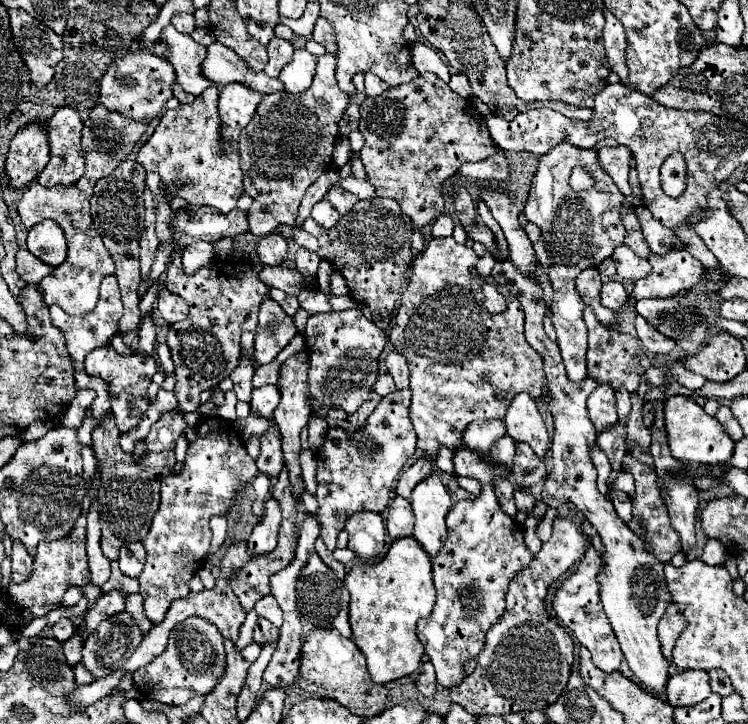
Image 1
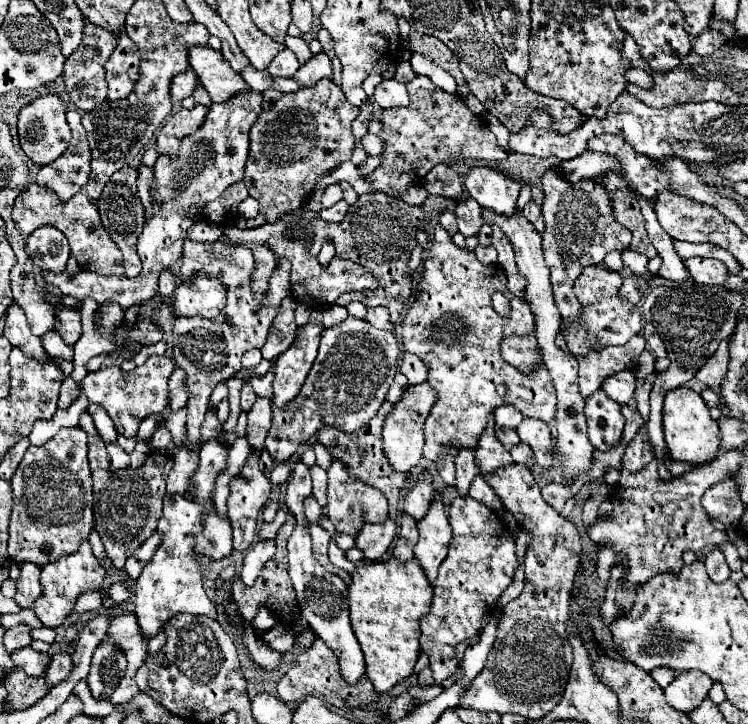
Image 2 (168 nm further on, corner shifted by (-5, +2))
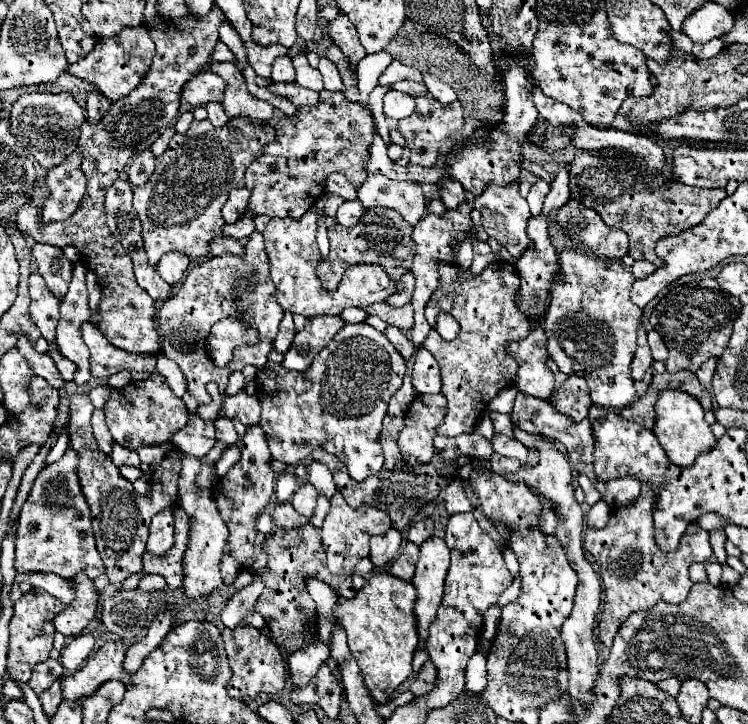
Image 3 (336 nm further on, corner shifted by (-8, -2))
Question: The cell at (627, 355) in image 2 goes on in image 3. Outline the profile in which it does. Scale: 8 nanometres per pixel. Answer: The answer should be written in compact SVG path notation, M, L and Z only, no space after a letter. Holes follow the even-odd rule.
M570 375L556 391L556 409L576 421L582 421L588 415L590 405L592 399L584 375Z

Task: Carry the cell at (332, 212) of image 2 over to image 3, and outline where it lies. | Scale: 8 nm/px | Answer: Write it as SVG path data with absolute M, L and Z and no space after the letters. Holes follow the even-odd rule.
M354 199L354 201L344 201L344 203L340 205L338 213L336 213L336 221L338 221L340 225L344 225L344 227L352 227L352 225L356 225L356 223L360 221L362 213L364 213L364 207L362 207L362 203L360 203L358 199Z

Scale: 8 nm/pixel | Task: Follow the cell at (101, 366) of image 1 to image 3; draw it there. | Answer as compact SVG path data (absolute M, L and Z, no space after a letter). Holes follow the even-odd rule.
M152 373L144 381L132 381L122 389L108 387L108 401L104 405L106 425L116 443L128 449L142 445L158 445L170 439L170 435L188 423L188 409L180 397L174 395L170 385L160 373Z

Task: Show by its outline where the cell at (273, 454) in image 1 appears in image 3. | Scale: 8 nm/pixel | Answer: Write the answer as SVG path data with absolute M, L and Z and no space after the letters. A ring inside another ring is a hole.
M366 323L344 325L344 327L334 335L334 339L332 339L332 341L330 341L330 343L328 343L328 345L316 355L316 359L312 361L308 373L300 373L300 375L296 375L296 373L292 373L292 371L284 371L284 367L282 367L280 363L266 363L264 367L258 369L258 373L256 373L256 381L258 381L258 399L260 399L260 403L262 403L262 419L260 419L260 427L262 427L264 433L266 433L268 447L270 447L270 453L272 453L272 459L278 459L278 461L282 461L282 463L286 463L286 465L298 465L298 463L304 461L308 455L312 455L312 451L314 451L316 447L322 447L322 449L326 449L328 453L334 453L338 459L342 459L342 461L346 463L348 473L350 473L352 479L356 479L356 481L364 481L368 475L376 475L376 473L382 469L382 465L384 465L382 447L380 447L380 443L378 443L378 435L380 435L380 429L382 429L382 419L384 419L384 415L386 415L386 409L388 409L388 401L390 401L390 397L392 397L392 395L400 389L400 385L402 385L402 377L404 377L404 373L406 373L406 361L404 361L402 355L396 351L396 347L386 339L384 333L372 329L372 327L366 325Z

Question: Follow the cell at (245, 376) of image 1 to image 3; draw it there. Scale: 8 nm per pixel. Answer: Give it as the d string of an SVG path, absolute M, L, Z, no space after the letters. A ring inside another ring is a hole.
M240 391L240 393L224 399L220 417L228 417L228 419L238 417L244 425L256 425L256 423L260 423L260 411L262 409L260 409L258 397L252 397L252 395L246 395L244 391Z

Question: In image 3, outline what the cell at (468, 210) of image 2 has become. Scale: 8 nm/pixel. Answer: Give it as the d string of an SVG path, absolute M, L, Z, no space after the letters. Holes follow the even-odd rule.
M446 179L446 181L442 183L440 197L442 197L442 203L444 203L446 209L456 209L456 207L466 199L466 193L464 193L464 187L460 187L458 181Z

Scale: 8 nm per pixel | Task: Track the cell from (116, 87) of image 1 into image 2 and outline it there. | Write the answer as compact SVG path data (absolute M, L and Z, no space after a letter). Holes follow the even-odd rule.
M185 71L181 75L177 75L173 81L171 81L171 99L173 103L179 103L183 101L185 97L191 97L195 87L197 87L197 75L193 75L193 71Z

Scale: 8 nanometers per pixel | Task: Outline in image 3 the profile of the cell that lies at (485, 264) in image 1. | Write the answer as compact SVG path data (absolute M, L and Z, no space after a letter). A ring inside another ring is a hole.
M464 203L464 207L460 207L460 211L446 211L444 217L438 215L426 215L420 219L420 223L414 227L412 239L416 243L416 255L414 255L414 263L412 263L412 273L416 277L416 289L414 289L414 297L412 297L412 305L414 305L414 327L412 327L412 341L414 345L422 345L422 341L426 339L430 325L424 319L424 307L432 295L432 291L438 287L438 271L436 271L436 263L438 261L454 261L452 255L452 245L456 241L462 241L467 237L473 238L473 252L480 255L490 255L492 249L487 242L478 241L477 231L470 219L470 205Z

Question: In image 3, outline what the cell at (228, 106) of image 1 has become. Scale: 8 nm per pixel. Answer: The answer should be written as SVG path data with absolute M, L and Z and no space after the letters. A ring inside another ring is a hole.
M234 117L222 127L210 125L208 119L194 121L186 133L176 133L170 139L166 153L156 159L156 171L152 173L152 179L144 187L134 187L134 207L142 221L143 245L151 265L158 265L160 257L168 251L180 251L190 259L208 255L210 239L218 237L224 227L220 209L226 203L230 189L244 187L246 167L262 155L264 145L268 145L272 139L272 125L248 121L246 117Z

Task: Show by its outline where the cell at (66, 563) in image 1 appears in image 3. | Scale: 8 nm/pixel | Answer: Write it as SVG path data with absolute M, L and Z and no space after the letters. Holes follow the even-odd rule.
M84 571L70 579L72 589L76 591L76 599L66 605L54 619L52 625L58 633L76 637L94 617L98 611L98 589L92 579Z

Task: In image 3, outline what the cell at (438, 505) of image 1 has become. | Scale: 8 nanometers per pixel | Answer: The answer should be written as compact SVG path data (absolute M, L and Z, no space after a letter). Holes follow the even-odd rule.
M432 535L420 545L420 559L416 563L416 573L412 577L412 583L418 589L418 599L414 607L414 613L418 617L418 635L420 635L418 647L422 647L428 635L426 629L436 617L436 609L442 601L442 587L448 565L450 565L450 553L442 537Z

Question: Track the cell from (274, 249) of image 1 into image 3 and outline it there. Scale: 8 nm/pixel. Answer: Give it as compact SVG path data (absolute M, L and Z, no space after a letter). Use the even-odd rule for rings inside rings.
M254 231L246 245L244 257L236 257L236 255L210 257L208 261L192 267L184 283L178 287L176 295L168 297L162 303L162 307L158 309L162 353L180 365L188 381L188 393L198 403L210 403L212 397L206 391L206 385L210 381L218 383L220 393L224 393L230 373L242 371L246 365L256 365L256 367L266 365L266 355L272 349L272 337L276 337L282 317L284 317L284 309L276 301L276 285L270 279L270 263L264 251L264 239L260 231ZM232 315L240 315L244 323L252 323L252 327L260 331L260 345L244 347L242 351L236 351L236 359L232 359L232 367L228 367L228 371L216 371L212 367L212 361L208 359L208 353L202 349L206 347L204 337L208 335L210 327L216 321Z

